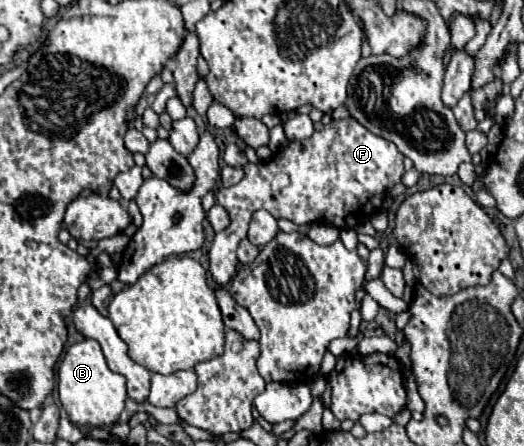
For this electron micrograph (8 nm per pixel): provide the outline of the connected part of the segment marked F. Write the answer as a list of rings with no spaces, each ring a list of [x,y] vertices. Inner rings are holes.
[[[341,118],[323,126],[311,138],[301,142],[289,142],[287,148],[273,154],[269,160],[259,164],[247,162],[243,166],[245,178],[229,188],[217,190],[217,204],[221,204],[231,224],[215,234],[209,250],[211,274],[217,286],[227,286],[237,268],[235,250],[247,236],[253,212],[267,210],[273,218],[287,218],[293,224],[329,224],[339,230],[357,228],[367,222],[383,204],[387,190],[401,182],[403,154],[385,138],[369,134],[357,120]],[[285,174],[289,184],[275,184],[275,178]]]

